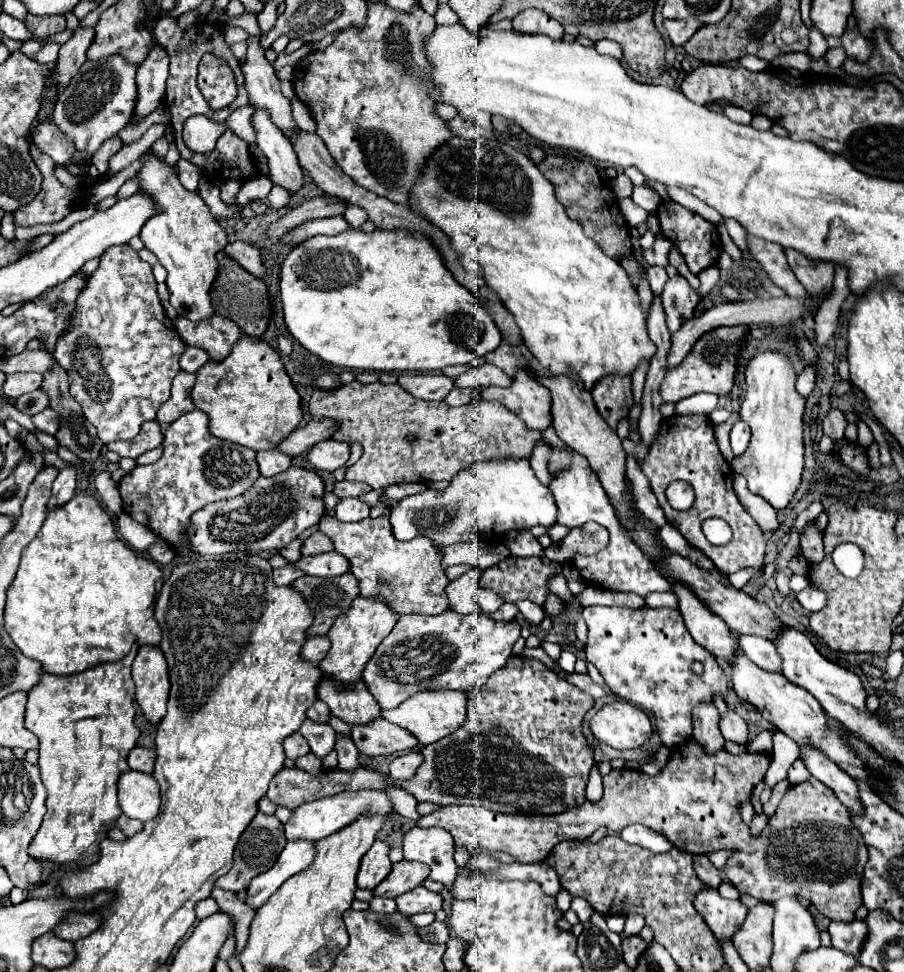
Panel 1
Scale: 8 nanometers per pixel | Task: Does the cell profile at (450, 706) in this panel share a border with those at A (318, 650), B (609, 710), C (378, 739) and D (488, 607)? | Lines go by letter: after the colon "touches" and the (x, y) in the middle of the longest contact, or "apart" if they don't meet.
A: apart
B: apart
C: touches (403, 728)
D: apart

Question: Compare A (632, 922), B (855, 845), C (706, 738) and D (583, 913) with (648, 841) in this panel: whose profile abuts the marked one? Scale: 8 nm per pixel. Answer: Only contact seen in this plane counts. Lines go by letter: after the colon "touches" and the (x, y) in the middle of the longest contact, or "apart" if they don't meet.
A: apart
B: touches (652, 829)
C: apart
D: apart

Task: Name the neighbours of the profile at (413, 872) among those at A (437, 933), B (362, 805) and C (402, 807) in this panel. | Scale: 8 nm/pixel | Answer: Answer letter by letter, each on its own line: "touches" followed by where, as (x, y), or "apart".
A: apart
B: apart
C: apart

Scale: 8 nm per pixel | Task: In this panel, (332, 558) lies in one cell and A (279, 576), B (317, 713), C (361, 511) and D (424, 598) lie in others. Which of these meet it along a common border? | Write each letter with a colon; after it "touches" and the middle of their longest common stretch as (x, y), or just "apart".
A: touches (300, 569)
B: apart
C: apart
D: touches (345, 558)

